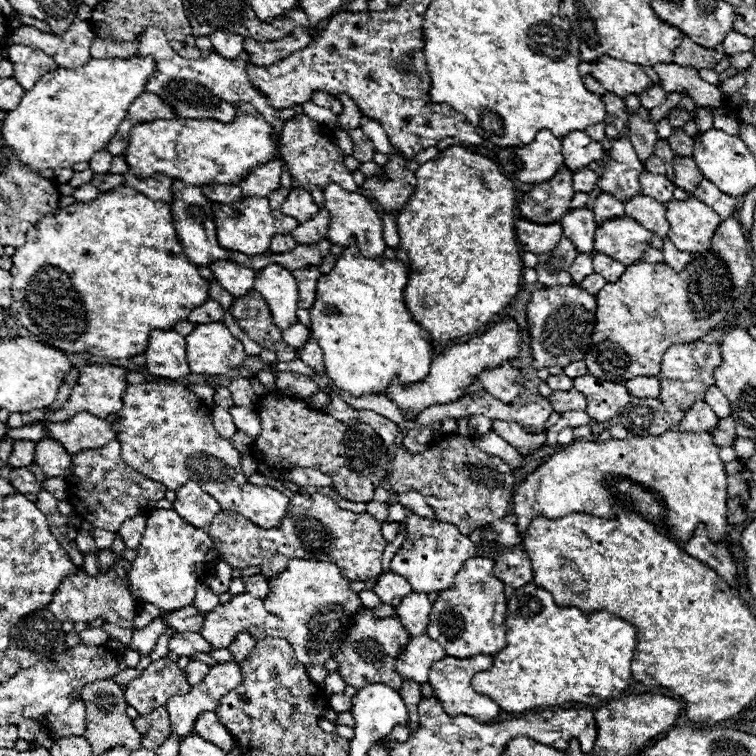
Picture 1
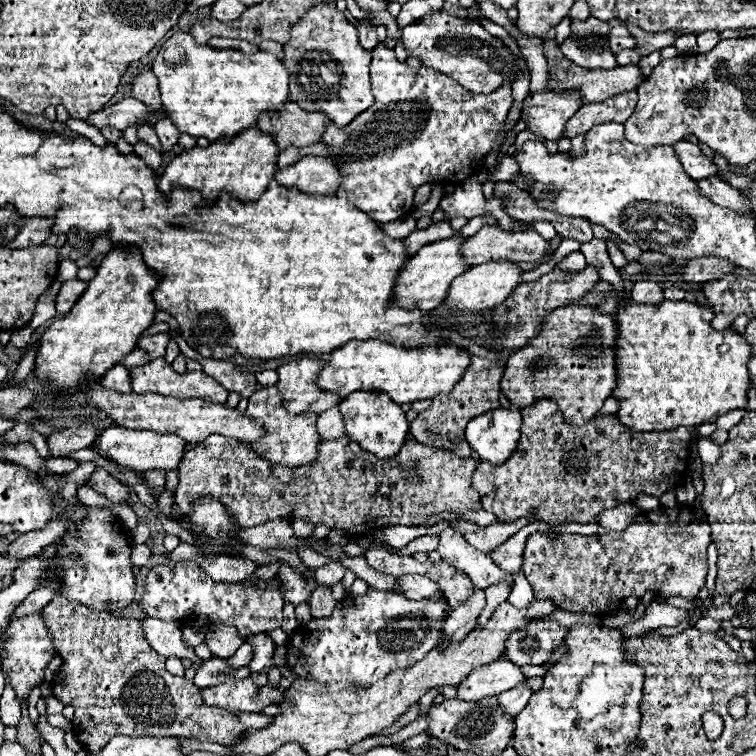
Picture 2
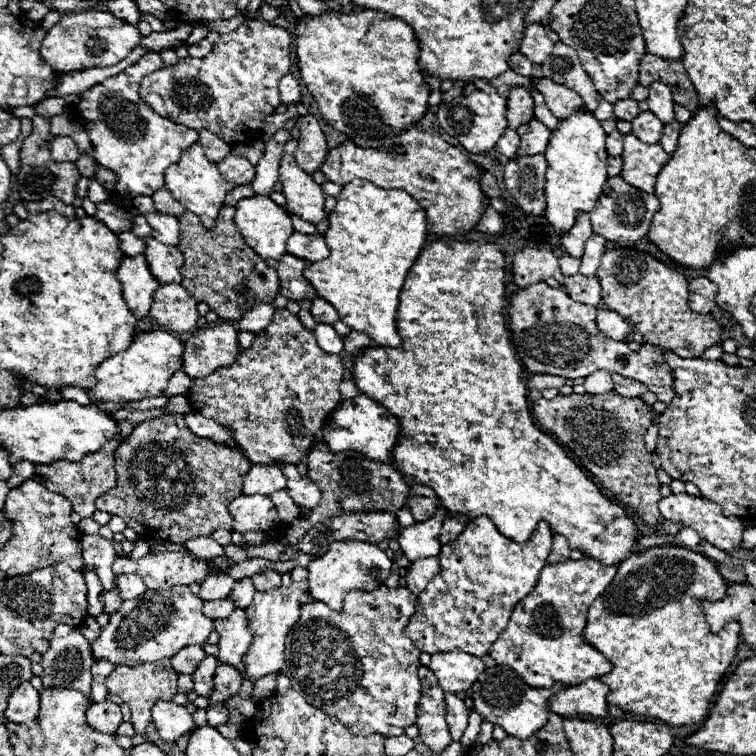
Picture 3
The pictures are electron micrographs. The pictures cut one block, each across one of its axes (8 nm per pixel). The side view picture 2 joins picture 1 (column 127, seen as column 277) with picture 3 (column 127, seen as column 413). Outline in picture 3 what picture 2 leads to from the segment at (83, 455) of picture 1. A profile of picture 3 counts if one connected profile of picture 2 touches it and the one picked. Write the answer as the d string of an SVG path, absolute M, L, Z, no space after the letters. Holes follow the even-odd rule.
M168 414L146 420L134 428L134 432L116 448L116 488L98 496L96 510L116 514L124 518L126 526L132 528L140 538L152 542L182 544L190 538L210 536L214 530L232 530L232 516L228 512L230 500L242 494L242 482L250 470L250 462L242 452L216 444L214 440L202 440L186 428L182 414Z

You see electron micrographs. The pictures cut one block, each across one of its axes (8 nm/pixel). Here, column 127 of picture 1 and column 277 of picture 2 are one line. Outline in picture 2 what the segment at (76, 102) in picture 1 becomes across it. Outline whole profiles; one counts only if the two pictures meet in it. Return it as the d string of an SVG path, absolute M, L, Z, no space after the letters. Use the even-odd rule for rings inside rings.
M178 32L162 44L152 64L152 72L160 82L164 110L176 122L180 132L190 134L194 138L208 138L210 142L222 138L226 140L234 138L242 130L256 126L262 114L278 112L288 102L288 70L284 62L278 60L274 54L254 52L246 56L240 50L232 50L232 48L214 50L208 44L196 44L196 40L186 32Z

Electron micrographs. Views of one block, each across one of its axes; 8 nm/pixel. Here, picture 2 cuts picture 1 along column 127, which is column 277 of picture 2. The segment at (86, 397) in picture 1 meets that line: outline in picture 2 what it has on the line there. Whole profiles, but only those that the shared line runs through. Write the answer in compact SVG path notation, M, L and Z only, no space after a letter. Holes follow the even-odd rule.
M302 358L290 364L280 366L278 372L278 390L282 396L282 406L292 414L320 414L328 408L338 406L340 396L332 396L316 386L318 372L322 370L324 362Z

